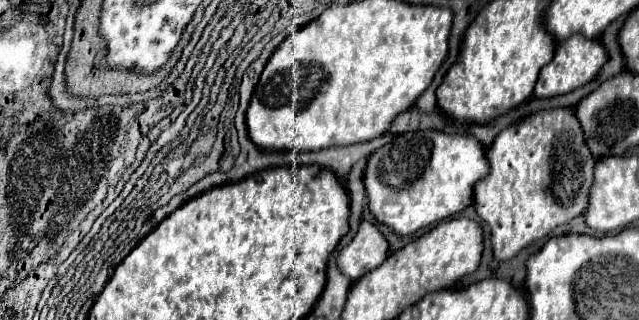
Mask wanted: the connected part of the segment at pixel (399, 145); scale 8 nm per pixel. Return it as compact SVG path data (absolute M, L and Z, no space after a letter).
M415 131L395 137L391 143L377 149L365 169L365 189L369 209L377 221L389 225L397 235L411 235L423 227L459 215L473 203L473 187L479 179L487 177L489 163L483 145L473 135L449 135L443 131Z

